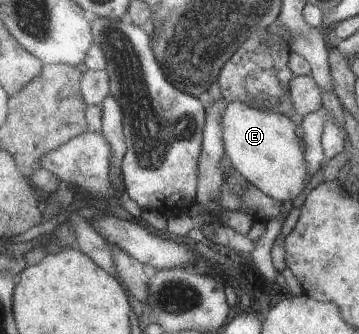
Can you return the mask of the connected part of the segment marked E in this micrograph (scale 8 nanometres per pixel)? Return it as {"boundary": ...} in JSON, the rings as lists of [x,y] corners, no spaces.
{"boundary":[[[238,101],[227,103],[221,120],[225,154],[234,170],[266,196],[281,202],[294,200],[308,186],[308,168],[304,158],[304,142],[296,134],[288,115],[261,111]]]}

